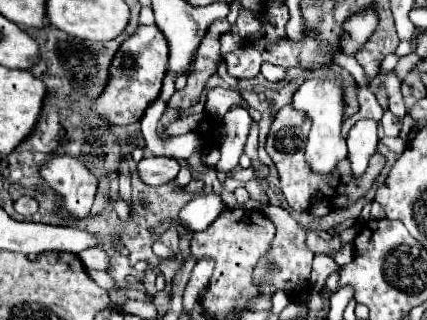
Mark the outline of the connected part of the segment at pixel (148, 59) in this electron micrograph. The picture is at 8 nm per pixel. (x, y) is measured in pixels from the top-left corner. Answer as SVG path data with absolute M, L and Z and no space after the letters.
M140 26L136 34L120 46L110 66L110 84L104 94L94 102L94 112L98 112L112 126L138 122L144 116L144 110L160 96L162 80L166 76L168 54L170 52L166 46L166 38L162 38L158 26Z

